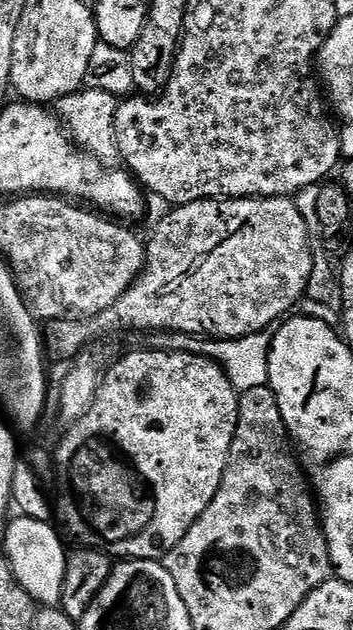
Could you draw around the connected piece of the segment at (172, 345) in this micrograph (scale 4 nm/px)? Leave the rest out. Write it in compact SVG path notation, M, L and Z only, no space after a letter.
M153 331L139 333L134 337L136 338L134 346L144 351L164 351L165 353L176 351L209 357L214 363L221 365L221 369L227 374L235 390L240 393L268 386L267 352L271 349L271 335L267 331L259 331L256 335L246 335L240 339L213 339L180 331Z

